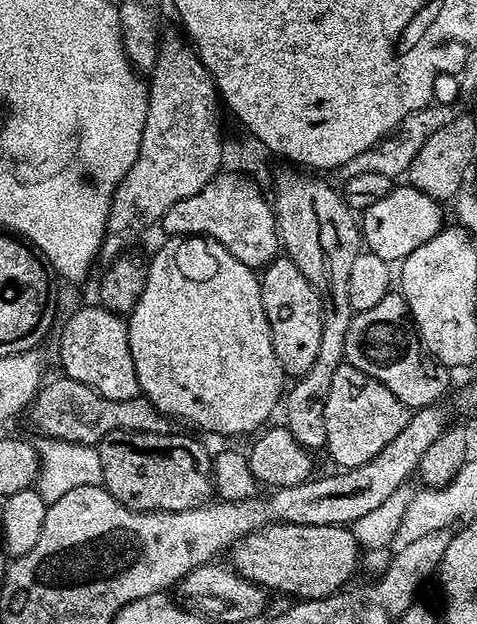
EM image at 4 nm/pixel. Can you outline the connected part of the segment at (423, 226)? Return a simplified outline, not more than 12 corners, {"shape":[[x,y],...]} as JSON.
{"shape":[[410,186],[362,209],[366,251],[401,262],[445,226]]}

